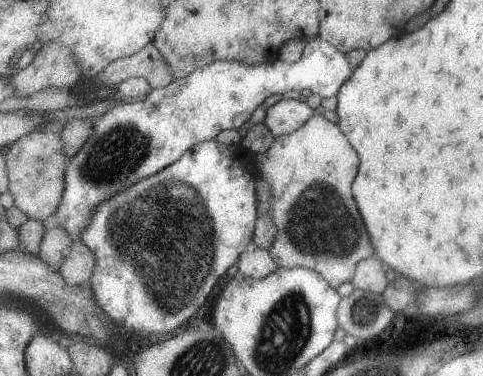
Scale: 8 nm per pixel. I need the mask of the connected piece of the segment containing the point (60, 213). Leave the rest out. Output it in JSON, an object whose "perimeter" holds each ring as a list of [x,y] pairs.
{"perimeter":[[[320,35],[314,38],[311,42],[308,42],[305,45],[304,55],[300,58],[299,62],[288,63],[283,62],[278,59],[275,62],[264,62],[263,64],[256,64],[251,66],[250,64],[241,64],[240,62],[229,62],[228,60],[218,60],[210,65],[206,65],[202,69],[194,71],[187,78],[175,79],[168,87],[163,88],[153,88],[153,90],[147,95],[145,100],[135,101],[125,104],[120,104],[106,113],[104,113],[100,118],[95,118],[94,133],[91,135],[91,138],[88,139],[87,144],[84,145],[83,149],[80,150],[73,158],[70,159],[70,164],[67,167],[66,172],[66,189],[57,209],[57,212],[54,215],[54,219],[48,223],[49,226],[52,224],[56,226],[62,226],[65,230],[68,230],[68,233],[74,235],[74,237],[80,237],[85,232],[85,229],[90,223],[92,214],[94,210],[98,207],[99,203],[102,203],[104,200],[107,200],[110,196],[113,196],[115,193],[119,193],[120,190],[139,182],[141,179],[146,179],[151,175],[156,175],[159,171],[162,171],[165,167],[168,167],[171,163],[178,161],[186,151],[190,150],[191,147],[194,147],[200,142],[205,142],[208,140],[214,140],[222,133],[224,130],[237,130],[252,117],[252,113],[268,99],[272,97],[274,93],[280,93],[284,96],[295,95],[299,91],[304,91],[304,89],[309,89],[312,93],[317,93],[322,99],[332,97],[333,95],[338,95],[339,91],[343,88],[343,85],[351,78],[351,75],[354,73],[355,67],[351,60],[348,59],[348,56],[344,51],[340,51],[339,48],[334,47],[329,41],[326,41]]]}

